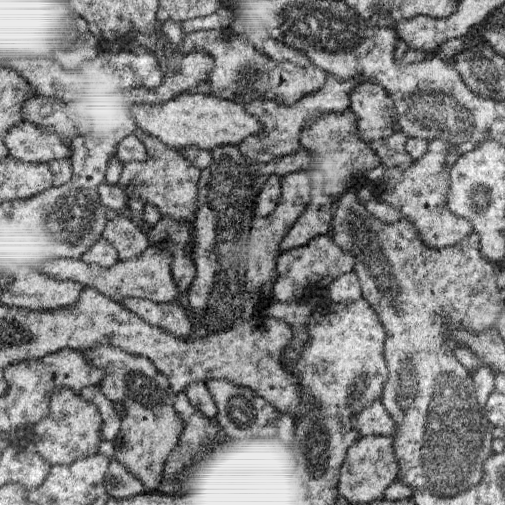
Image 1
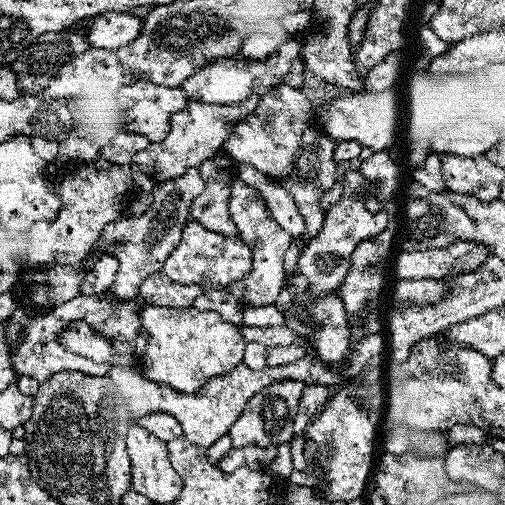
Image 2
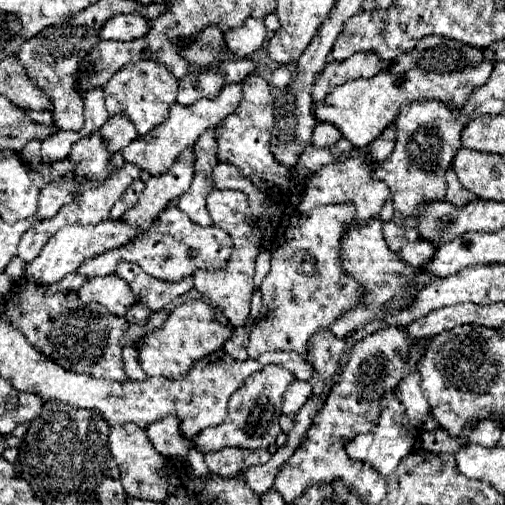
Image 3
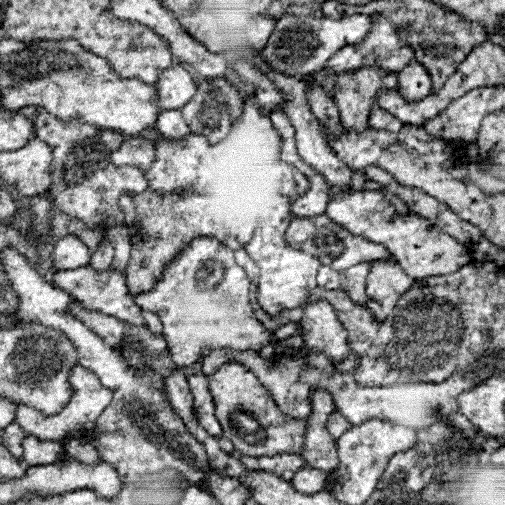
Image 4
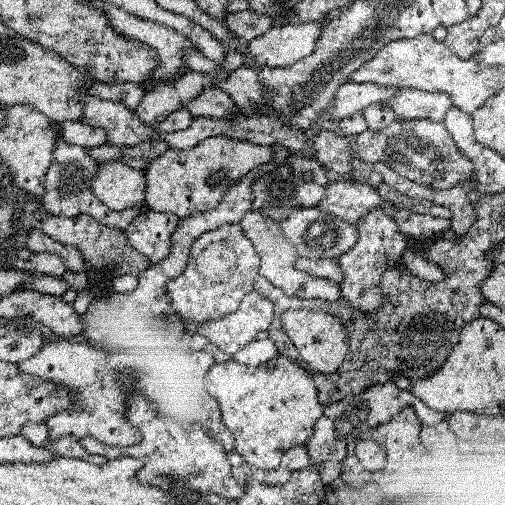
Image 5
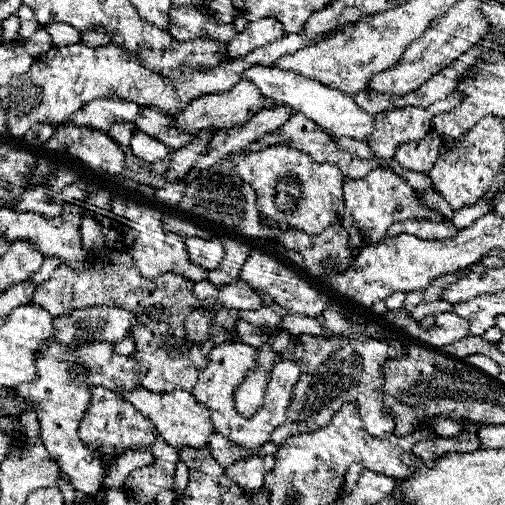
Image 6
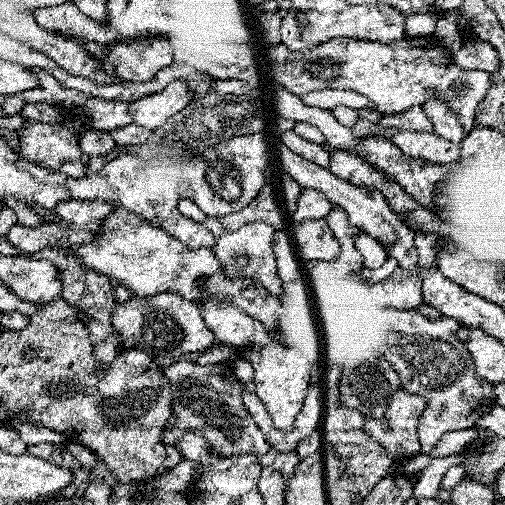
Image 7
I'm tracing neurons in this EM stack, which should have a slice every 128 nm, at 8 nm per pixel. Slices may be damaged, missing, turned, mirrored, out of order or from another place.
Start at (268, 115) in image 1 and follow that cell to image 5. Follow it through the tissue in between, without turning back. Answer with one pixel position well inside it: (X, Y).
(186, 183)

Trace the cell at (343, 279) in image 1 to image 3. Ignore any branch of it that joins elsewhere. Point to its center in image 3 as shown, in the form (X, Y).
(153, 294)

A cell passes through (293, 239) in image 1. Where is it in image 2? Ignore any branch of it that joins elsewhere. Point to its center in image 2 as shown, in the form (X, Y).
(209, 209)

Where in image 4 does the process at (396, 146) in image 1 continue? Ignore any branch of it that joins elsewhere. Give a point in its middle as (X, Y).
(379, 119)

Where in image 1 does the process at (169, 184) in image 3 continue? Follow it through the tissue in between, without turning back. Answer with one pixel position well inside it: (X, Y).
(441, 440)

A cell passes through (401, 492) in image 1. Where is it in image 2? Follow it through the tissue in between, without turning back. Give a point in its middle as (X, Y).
(132, 500)

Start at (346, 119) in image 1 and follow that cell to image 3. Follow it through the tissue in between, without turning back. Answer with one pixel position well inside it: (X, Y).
(155, 153)

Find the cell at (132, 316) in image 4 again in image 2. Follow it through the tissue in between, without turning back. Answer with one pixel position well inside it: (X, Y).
(369, 265)

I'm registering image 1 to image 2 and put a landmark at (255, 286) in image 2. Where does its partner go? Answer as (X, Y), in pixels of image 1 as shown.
(266, 284)

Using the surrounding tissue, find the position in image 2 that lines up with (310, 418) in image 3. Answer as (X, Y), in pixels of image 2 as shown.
(324, 419)

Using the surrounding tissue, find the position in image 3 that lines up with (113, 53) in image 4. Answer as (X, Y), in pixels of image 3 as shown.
(391, 53)

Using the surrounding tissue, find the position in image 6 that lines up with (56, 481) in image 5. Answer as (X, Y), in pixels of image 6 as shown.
(452, 473)

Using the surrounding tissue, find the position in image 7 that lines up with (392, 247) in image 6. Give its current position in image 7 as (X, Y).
(120, 224)

